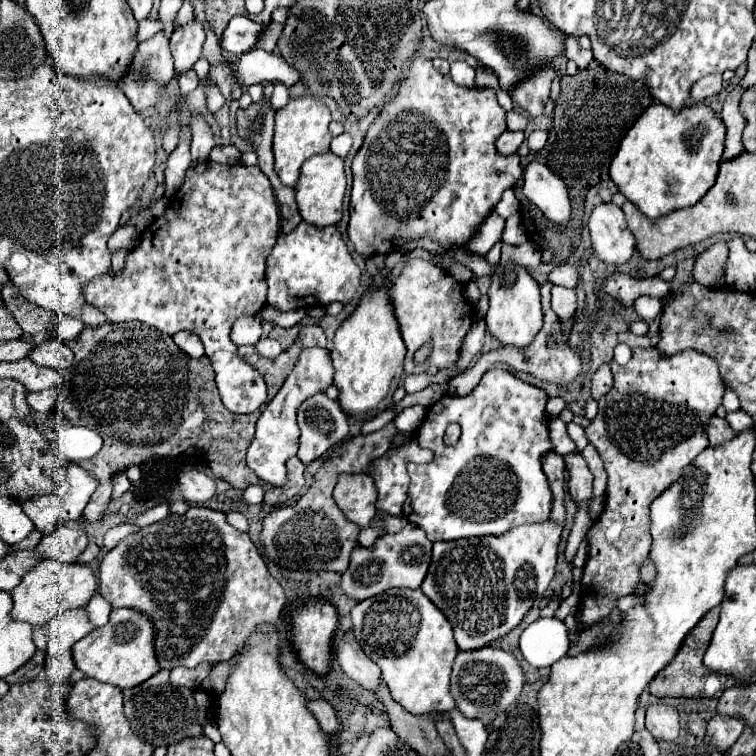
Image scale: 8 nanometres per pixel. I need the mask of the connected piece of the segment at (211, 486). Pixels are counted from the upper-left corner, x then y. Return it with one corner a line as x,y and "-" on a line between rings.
184,471
176,477
178,489
188,503
204,503
216,493
216,483
202,471

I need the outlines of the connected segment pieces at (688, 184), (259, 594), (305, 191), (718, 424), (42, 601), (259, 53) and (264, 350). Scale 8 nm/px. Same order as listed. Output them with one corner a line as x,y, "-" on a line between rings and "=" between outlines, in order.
654,103
640,115
640,119
628,131
628,135
620,141
618,153
610,163
610,179
616,183
618,191
626,195
626,199
630,199
636,207
640,207
644,215
650,215
650,219
668,215
676,209
696,205
696,201
700,201
702,195
708,193
708,189
716,183
724,141
726,141
726,125
722,117
710,107
694,105
674,111
662,103
=
190,507
184,515
168,515
168,519
152,523
148,527
142,527
136,533
130,533
128,537
124,537
112,551
108,551
100,563
100,589
98,593
112,605
112,609
116,607
130,607
134,611
140,611
142,615
146,615
156,631
156,639
154,639
154,649
156,649
156,657
158,657
158,665
162,669
174,669
178,665
182,667
196,667
202,661
208,663
220,663
220,661
228,661
232,659
232,655
236,655
236,651
242,647
244,639
256,629
260,627
260,623
276,623
282,609
284,609
284,591
280,587
280,583
268,575
268,569
256,549
256,545
250,541
250,537
240,537
240,531
236,531
234,527
230,527
226,523
224,513
220,511
212,511
206,507
=
316,155
310,157
302,169
300,169
300,179
296,183
296,201
300,215
306,223
312,223
316,227
326,227
326,225
336,225
342,217
342,199
346,193
346,173
344,173
344,161
334,155
=
712,417
710,423
708,423
708,439
710,439
710,445
720,445
728,439
732,439
736,433
732,431
732,427
728,425
726,419
720,419
720,417
=
44,559
38,567
28,571
20,585
10,591
14,609
12,619
14,621
26,621
30,625
46,625
48,621
56,619
64,611
80,609
84,607
96,589
96,575
92,567
88,565
76,565
76,563
60,563
54,559
=
252,49
244,55
240,55
238,61
234,61
238,67
236,83
242,87
248,87
252,83
264,83
264,81
280,81
286,87
292,87
302,81
302,73
292,67
288,61
284,61
278,53
264,51
264,49
=
260,339
258,345
256,345
256,349
258,349
258,355
266,357
266,359
274,359
282,351
280,343
274,341
274,339

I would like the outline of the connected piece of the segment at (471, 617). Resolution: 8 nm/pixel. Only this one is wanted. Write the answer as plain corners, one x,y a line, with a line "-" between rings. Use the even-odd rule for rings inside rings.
546,519
544,523
514,527
504,535
434,543
432,567
420,589
450,619
454,639
462,651
504,637
524,619
534,601
546,595
554,577
562,529
564,525

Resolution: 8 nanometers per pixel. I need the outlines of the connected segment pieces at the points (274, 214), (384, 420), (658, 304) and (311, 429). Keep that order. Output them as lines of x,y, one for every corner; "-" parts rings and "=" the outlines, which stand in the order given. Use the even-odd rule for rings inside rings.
212,161
192,163
186,169
182,187
170,197
162,217
154,219
140,235
138,245
128,251
122,271
100,275
84,285
86,303
98,307
108,323
140,321
162,333
178,331
196,333
206,349
206,357
216,371
216,385
224,405
232,413
254,413
266,403
264,377
244,359
238,357
236,345
230,341
230,329
240,315
256,315
266,305
266,267
264,251
276,243
280,235
280,211
272,185
258,167
220,165
=
390,406
386,410
376,414
372,420
364,422
361,428
362,433
366,434
382,429
388,422
394,419
395,413
392,411
394,411
393,407
=
642,295
642,297
636,299
636,313
638,313
642,319
650,321
650,319
654,319
660,311
662,311
662,301
660,301
660,299
654,299
654,297
648,297
648,295
=
320,393
300,407
298,427
302,431
298,457
302,463
310,463
348,435
348,415
338,401

